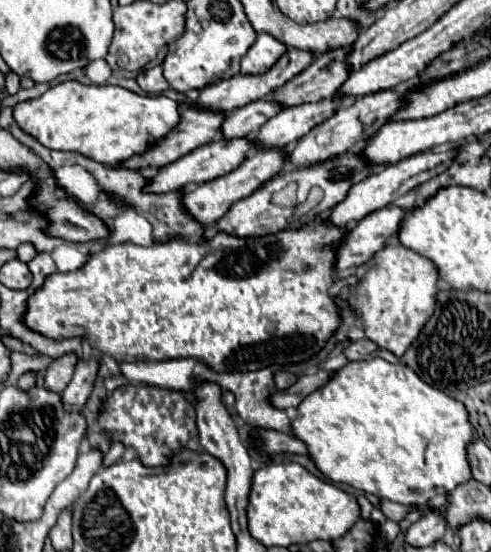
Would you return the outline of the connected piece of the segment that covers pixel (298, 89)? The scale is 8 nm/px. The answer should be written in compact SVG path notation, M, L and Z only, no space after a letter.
M348 49L316 55L314 63L298 73L298 77L292 77L286 85L276 89L272 97L278 97L278 101L282 101L282 107L294 107L310 101L322 101L322 97L332 97L350 75L346 55Z

